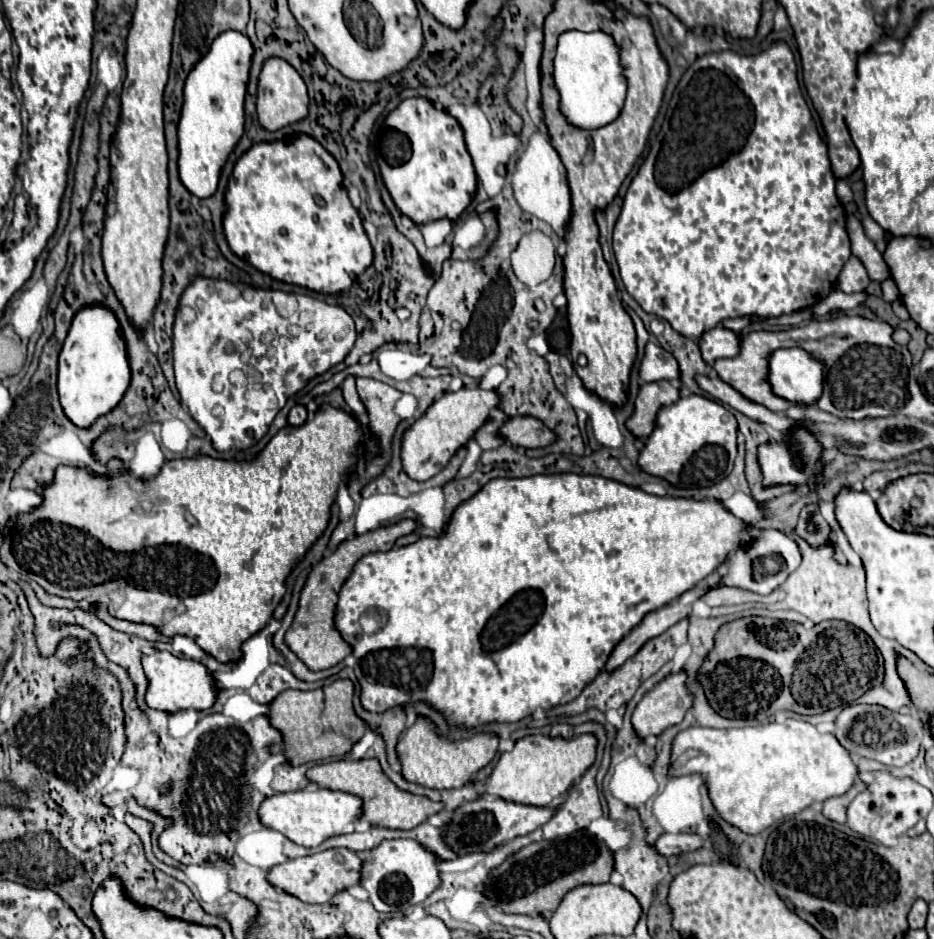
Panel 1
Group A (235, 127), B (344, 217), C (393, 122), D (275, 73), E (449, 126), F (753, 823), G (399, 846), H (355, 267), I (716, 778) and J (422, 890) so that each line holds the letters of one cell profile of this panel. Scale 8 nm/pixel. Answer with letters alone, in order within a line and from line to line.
A
B H
C E
D
F I
G J

